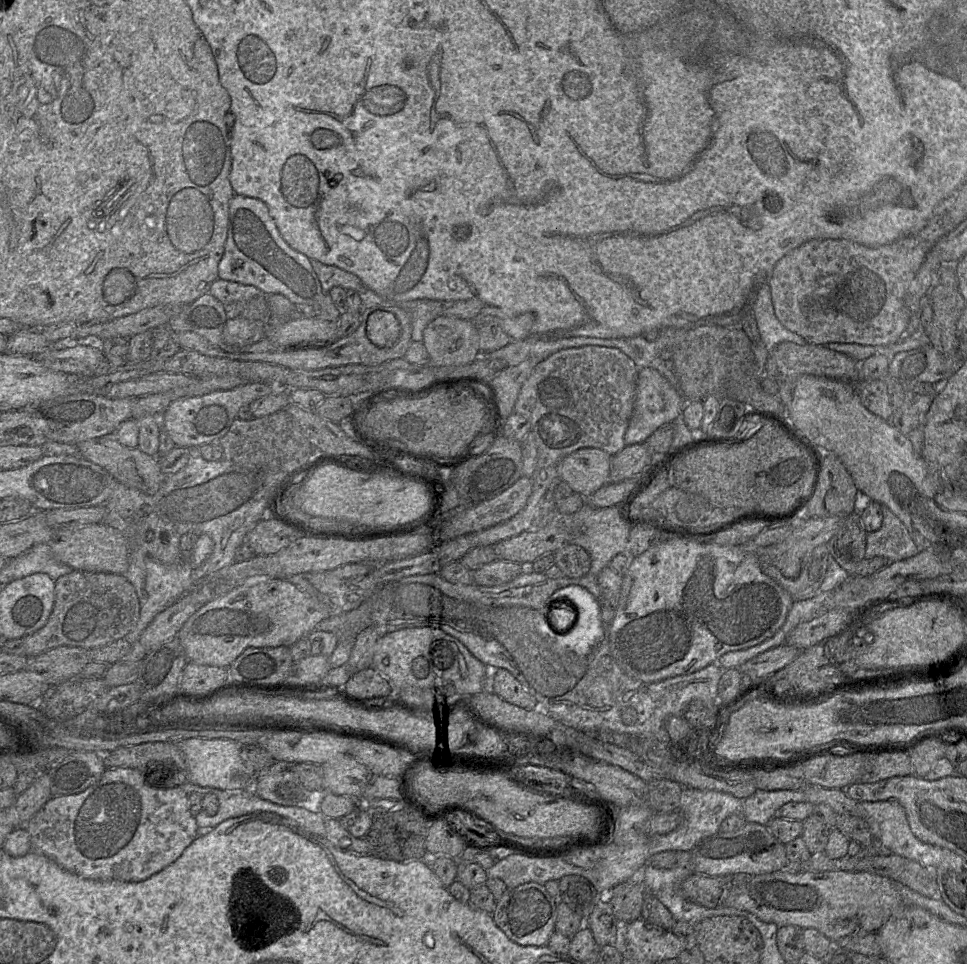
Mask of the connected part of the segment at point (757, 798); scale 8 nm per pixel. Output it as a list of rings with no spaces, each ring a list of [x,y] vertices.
[[[757,789],[753,795],[743,800],[746,822],[767,825],[777,815],[777,811],[790,802],[805,801],[801,790],[764,791]]]

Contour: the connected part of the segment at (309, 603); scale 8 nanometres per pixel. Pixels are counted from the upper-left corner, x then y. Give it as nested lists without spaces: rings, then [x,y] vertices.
[[[252,577],[200,607],[177,633],[187,662],[229,667],[247,648],[291,647],[332,614],[329,607],[285,578]]]

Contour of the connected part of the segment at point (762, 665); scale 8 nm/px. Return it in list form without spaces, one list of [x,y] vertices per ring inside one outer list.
[[[786,643],[771,648],[745,662],[739,668],[742,674],[749,674],[752,681],[767,678],[794,661],[801,650]]]

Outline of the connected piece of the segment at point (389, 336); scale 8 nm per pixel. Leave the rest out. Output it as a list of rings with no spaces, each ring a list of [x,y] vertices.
[[[377,310],[369,316],[367,337],[378,347],[393,346],[399,340],[401,331],[398,319],[391,312]]]

